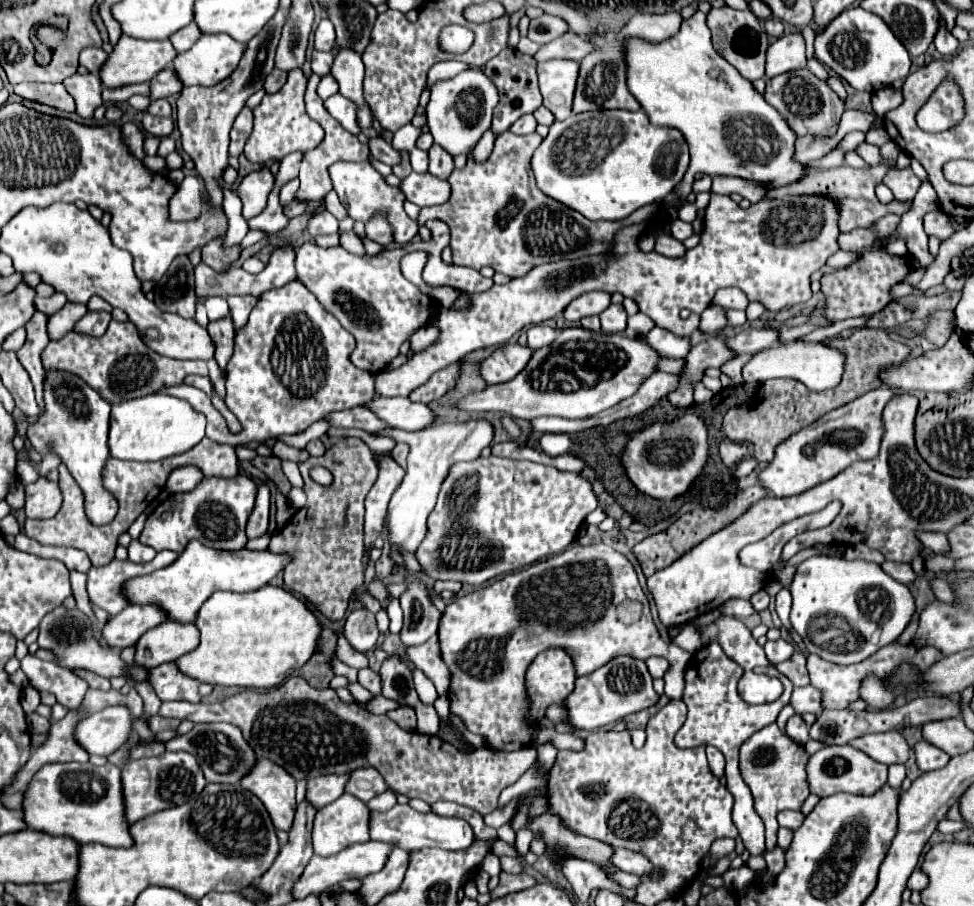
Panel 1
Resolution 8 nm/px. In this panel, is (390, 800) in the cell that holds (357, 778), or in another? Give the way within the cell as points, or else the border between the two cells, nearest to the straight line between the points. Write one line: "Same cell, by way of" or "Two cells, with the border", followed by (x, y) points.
Two cells, with the border (367, 803), (372, 798), (374, 798), (374, 796), (378, 796), (378, 794), (383, 794), (385, 791), (388, 791), (389, 789)

